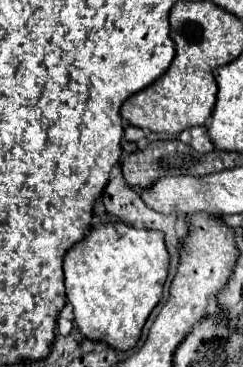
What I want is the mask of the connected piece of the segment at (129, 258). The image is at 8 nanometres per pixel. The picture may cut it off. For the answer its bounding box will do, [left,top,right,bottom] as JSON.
[64,221,170,351]

